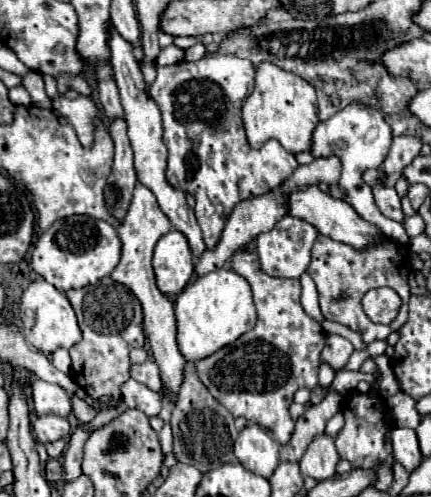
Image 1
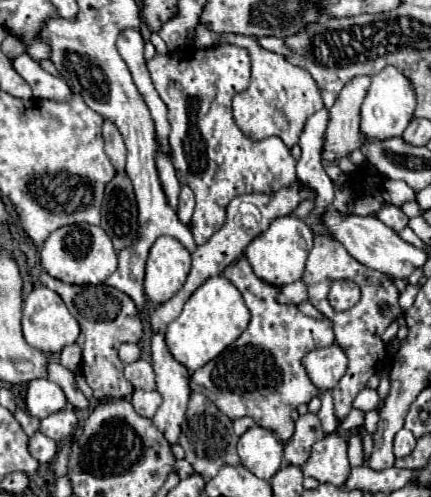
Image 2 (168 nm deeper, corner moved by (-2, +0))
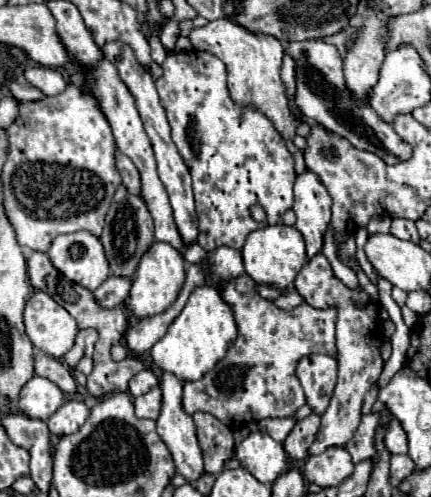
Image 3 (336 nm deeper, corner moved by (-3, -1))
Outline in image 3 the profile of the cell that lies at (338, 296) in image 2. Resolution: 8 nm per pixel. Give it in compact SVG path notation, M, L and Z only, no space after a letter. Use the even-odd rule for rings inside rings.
M248 274L236 276L222 286L222 298L232 306L238 324L238 338L224 356L200 380L184 382L182 404L188 414L204 410L226 426L242 426L262 418L286 418L304 406L304 390L296 378L296 364L302 356L322 352L336 356L334 328L338 310L316 310L306 302L292 312L264 300Z

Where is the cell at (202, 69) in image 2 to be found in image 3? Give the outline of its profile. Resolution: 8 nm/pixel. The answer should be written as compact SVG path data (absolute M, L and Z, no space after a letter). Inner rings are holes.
M170 52L162 64L162 76L156 80L160 102L168 114L172 128L172 140L190 170L196 196L198 214L198 244L204 250L216 250L220 246L230 246L241 250L246 236L260 226L272 226L282 222L286 210L294 204L293 186L296 179L294 160L288 152L284 138L274 130L270 120L254 108L238 108L226 88L226 66L220 58L210 52ZM260 204L266 210L266 222L260 224L252 218L250 208Z

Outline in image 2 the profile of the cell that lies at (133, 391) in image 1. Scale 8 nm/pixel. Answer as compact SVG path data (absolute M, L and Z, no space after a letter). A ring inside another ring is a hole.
M133 391L133 397L131 397L131 405L135 407L135 411L141 415L141 417L153 417L161 405L161 397L157 391Z

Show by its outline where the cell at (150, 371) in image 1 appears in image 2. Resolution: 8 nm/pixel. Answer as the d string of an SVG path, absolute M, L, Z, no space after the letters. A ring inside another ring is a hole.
M143 359L125 365L125 377L135 389L143 389L143 391L153 391L155 389L153 367L151 367L151 363L147 363Z

